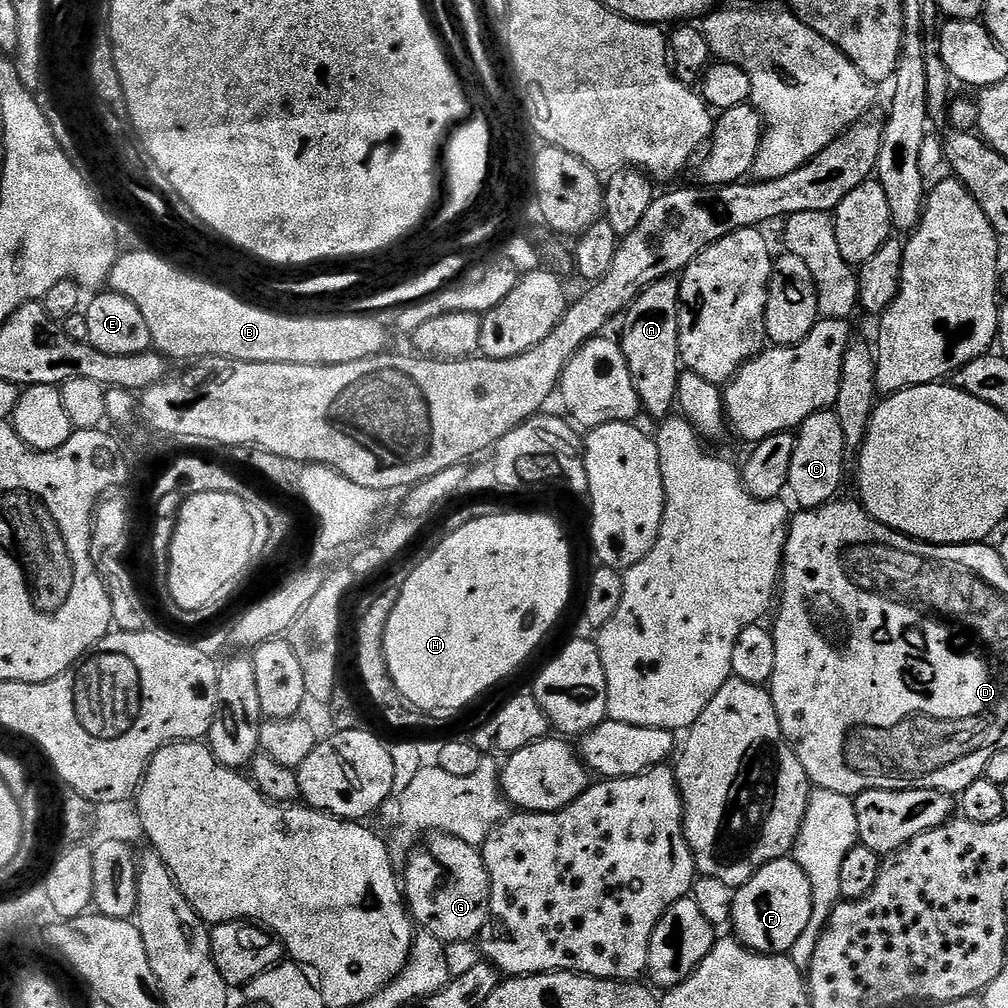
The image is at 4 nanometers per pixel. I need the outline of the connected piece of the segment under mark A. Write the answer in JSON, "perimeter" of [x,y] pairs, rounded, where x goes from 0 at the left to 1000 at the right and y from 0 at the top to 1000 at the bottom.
{"perimeter":[[[662,274],[641,284],[641,288],[637,288],[637,292],[633,292],[631,299],[622,306],[618,317],[619,330],[613,333],[613,340],[617,351],[621,351],[621,363],[625,363],[625,375],[629,375],[629,387],[633,387],[635,404],[648,413],[648,418],[654,419],[671,405],[673,375],[677,368],[673,343],[674,277]]]}

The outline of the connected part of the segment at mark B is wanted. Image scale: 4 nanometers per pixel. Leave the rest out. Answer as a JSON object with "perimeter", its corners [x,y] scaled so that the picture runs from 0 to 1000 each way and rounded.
{"perimeter":[[[147,248],[146,250],[127,250],[116,253],[113,264],[107,273],[106,285],[112,290],[116,290],[121,296],[129,296],[129,300],[133,300],[133,304],[137,304],[138,310],[141,312],[145,323],[149,326],[149,335],[151,336],[151,345],[158,349],[164,355],[172,353],[175,357],[190,357],[193,353],[223,353],[226,359],[252,359],[253,361],[338,361],[339,359],[355,359],[359,355],[367,355],[368,353],[376,353],[382,348],[381,345],[385,341],[385,329],[381,326],[380,316],[374,315],[369,312],[348,312],[349,313],[328,313],[322,312],[320,313],[311,313],[309,312],[296,312],[300,313],[277,313],[279,312],[274,308],[267,308],[265,305],[254,305],[247,301],[245,297],[239,296],[233,289],[226,289],[224,285],[217,281],[206,281],[195,277],[183,277],[175,270],[168,268],[166,262],[160,262],[158,258],[153,257],[155,250]]]}

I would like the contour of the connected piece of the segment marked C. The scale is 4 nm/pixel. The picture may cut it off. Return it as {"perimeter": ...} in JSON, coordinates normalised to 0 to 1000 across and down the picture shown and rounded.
{"perimeter":[[[818,407],[800,415],[790,433],[788,454],[782,463],[781,487],[790,491],[795,505],[813,504],[830,491],[833,479],[837,476],[837,436],[835,423],[831,419],[828,408]]]}

